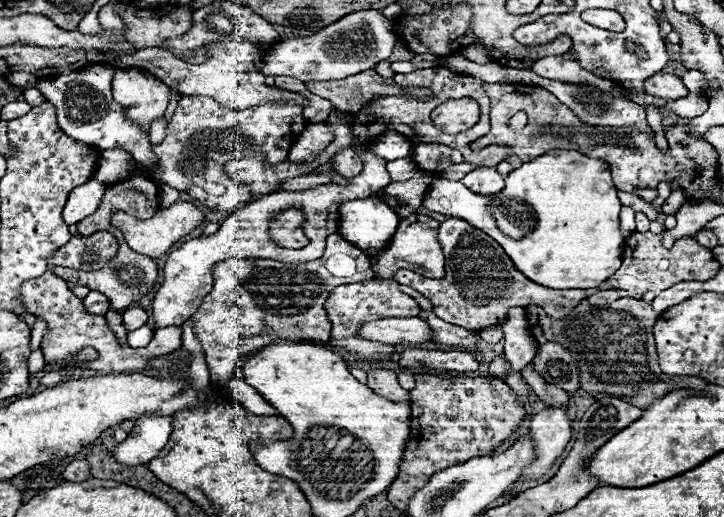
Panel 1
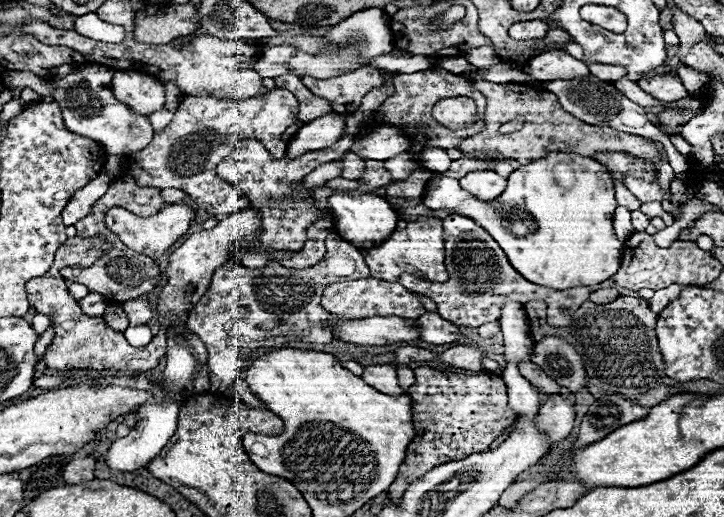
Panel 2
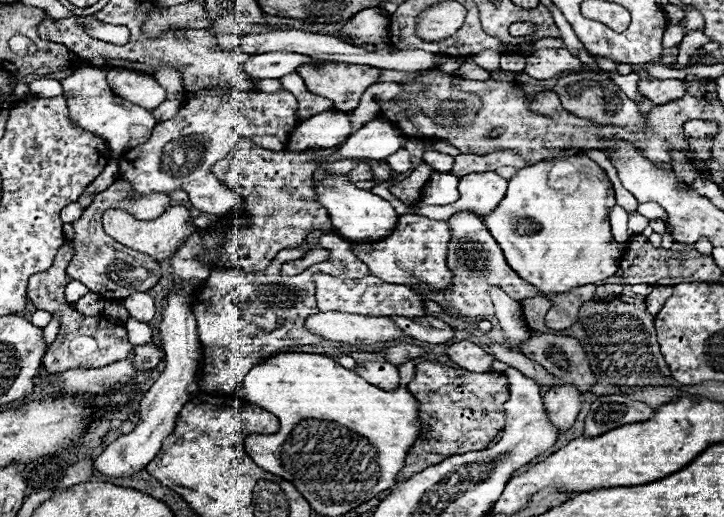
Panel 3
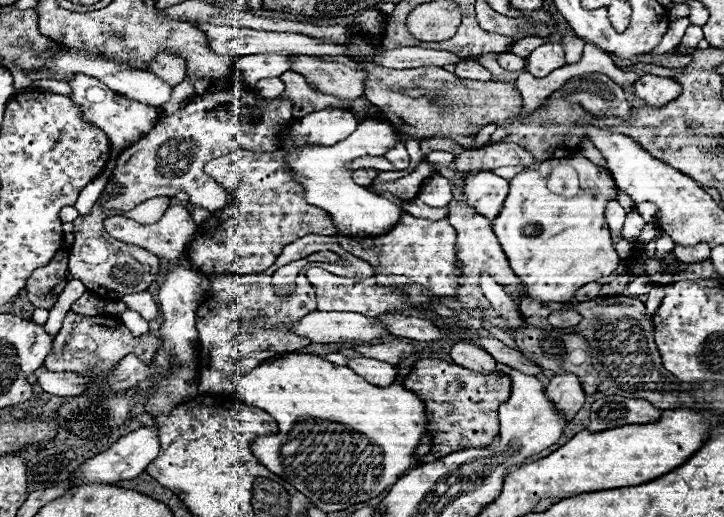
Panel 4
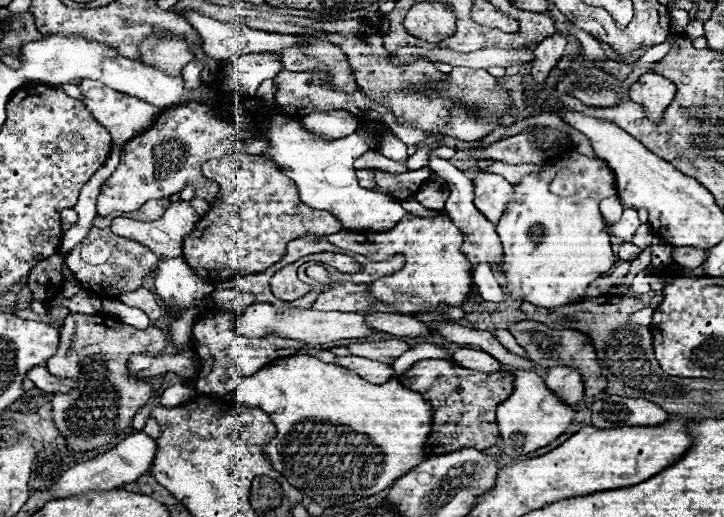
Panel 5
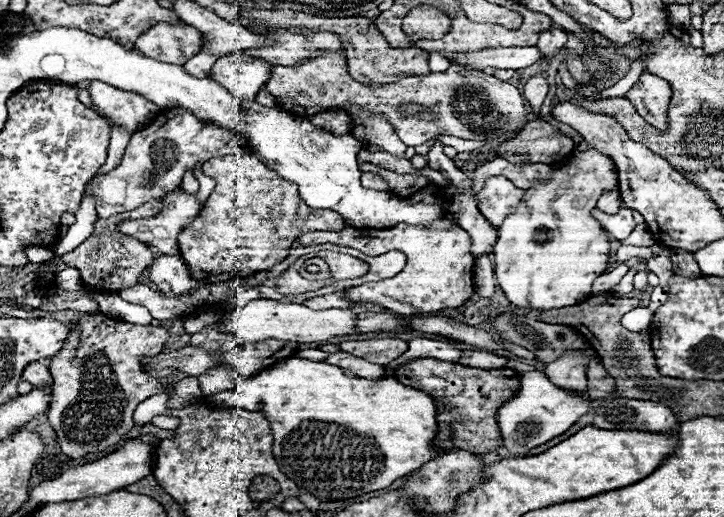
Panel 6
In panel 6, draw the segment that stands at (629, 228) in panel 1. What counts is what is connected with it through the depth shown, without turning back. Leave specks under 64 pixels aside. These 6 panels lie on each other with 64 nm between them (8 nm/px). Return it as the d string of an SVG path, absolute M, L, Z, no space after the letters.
M606 192L604 196L598 198L598 208L606 214L616 214L622 208L622 200L620 200L620 192Z

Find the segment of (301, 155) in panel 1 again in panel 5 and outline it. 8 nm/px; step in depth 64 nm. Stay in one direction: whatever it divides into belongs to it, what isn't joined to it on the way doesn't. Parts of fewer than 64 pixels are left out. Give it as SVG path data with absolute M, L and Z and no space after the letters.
M346 110L312 112L302 118L302 126L312 130L314 134L336 140L336 138L344 138L344 136L352 134L358 128L358 118L354 118Z

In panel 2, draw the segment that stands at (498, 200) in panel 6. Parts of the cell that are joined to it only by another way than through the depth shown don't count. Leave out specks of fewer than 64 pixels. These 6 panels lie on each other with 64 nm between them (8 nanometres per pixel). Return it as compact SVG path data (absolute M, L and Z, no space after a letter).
M494 170L470 172L464 178L460 178L460 186L468 190L468 194L472 194L474 198L492 202L506 190L506 178L498 176Z

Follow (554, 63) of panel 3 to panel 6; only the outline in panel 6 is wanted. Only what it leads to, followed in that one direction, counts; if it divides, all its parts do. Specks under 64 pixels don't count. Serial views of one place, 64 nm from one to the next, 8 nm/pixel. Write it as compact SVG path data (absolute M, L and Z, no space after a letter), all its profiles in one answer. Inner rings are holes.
M550 26L548 30L540 32L540 40L538 40L536 46L538 46L540 52L546 56L546 60L550 60L556 52L560 52L560 50L564 48L566 40L568 40L568 32L566 32L564 28L560 28L560 26ZM542 74L532 76L532 78L524 84L522 94L524 94L524 98L528 100L528 104L532 106L532 110L538 112L540 106L542 106L542 102L544 102L544 98L546 98L546 94L548 94L548 84L546 84L546 80L542 78Z

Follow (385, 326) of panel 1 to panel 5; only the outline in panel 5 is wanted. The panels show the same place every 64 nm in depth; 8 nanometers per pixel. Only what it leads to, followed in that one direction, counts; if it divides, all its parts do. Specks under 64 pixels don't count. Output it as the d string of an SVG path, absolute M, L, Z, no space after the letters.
M254 302L242 310L238 316L236 330L246 338L264 338L264 336L280 336L280 338L292 338L306 344L326 344L342 338L362 338L370 336L372 330L364 324L364 316L358 312L318 312L312 308L290 308L280 310L268 302Z

